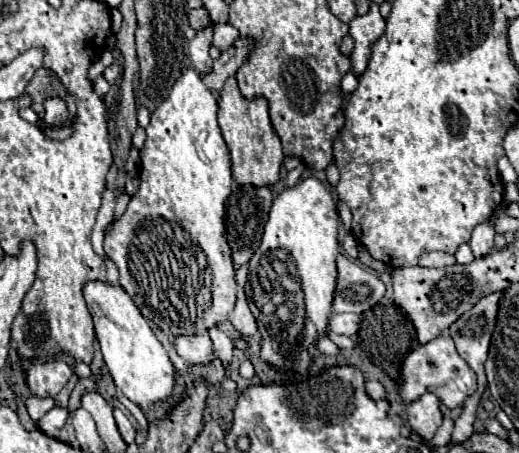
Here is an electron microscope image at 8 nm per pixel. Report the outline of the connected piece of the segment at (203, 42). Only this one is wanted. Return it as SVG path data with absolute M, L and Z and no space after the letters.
M204 25L194 39L190 39L188 43L188 55L190 55L190 63L196 71L200 73L210 73L214 59L210 57L210 47L212 47L212 33L214 33L214 25Z

